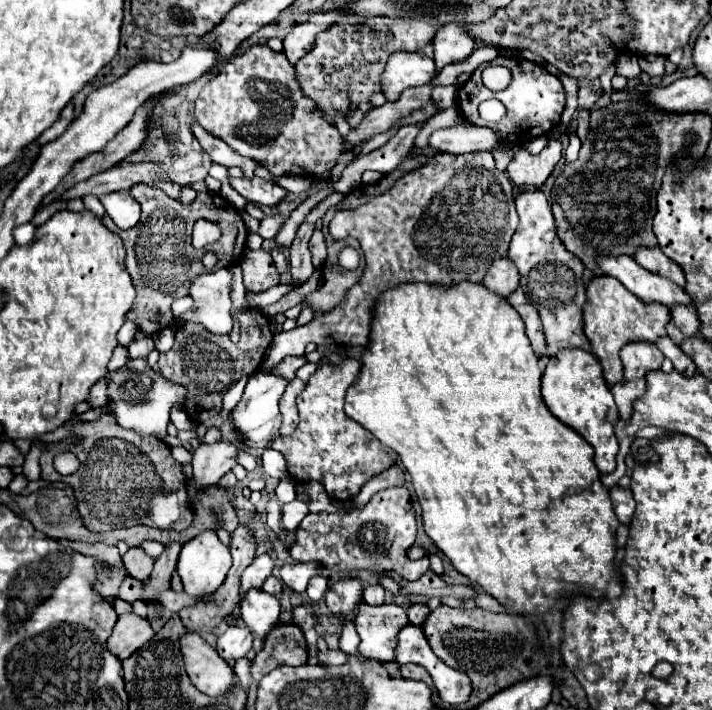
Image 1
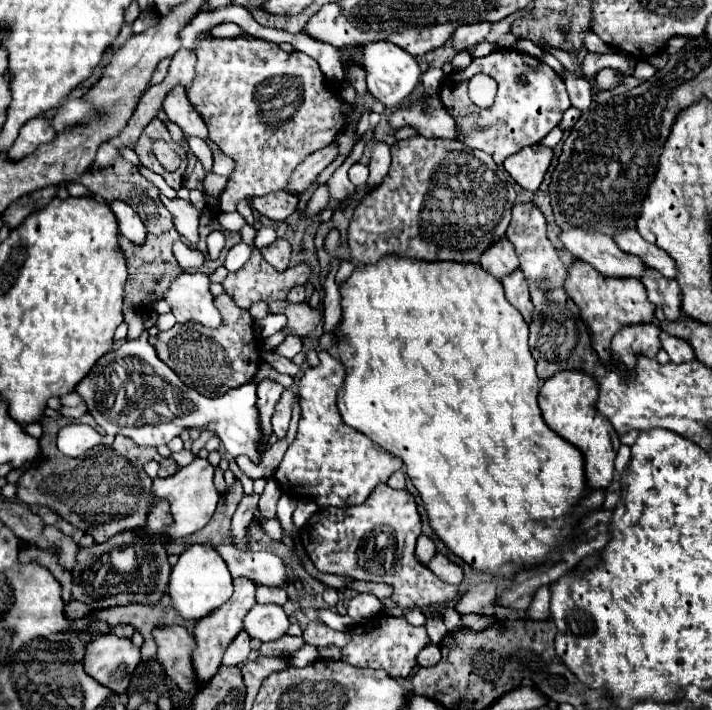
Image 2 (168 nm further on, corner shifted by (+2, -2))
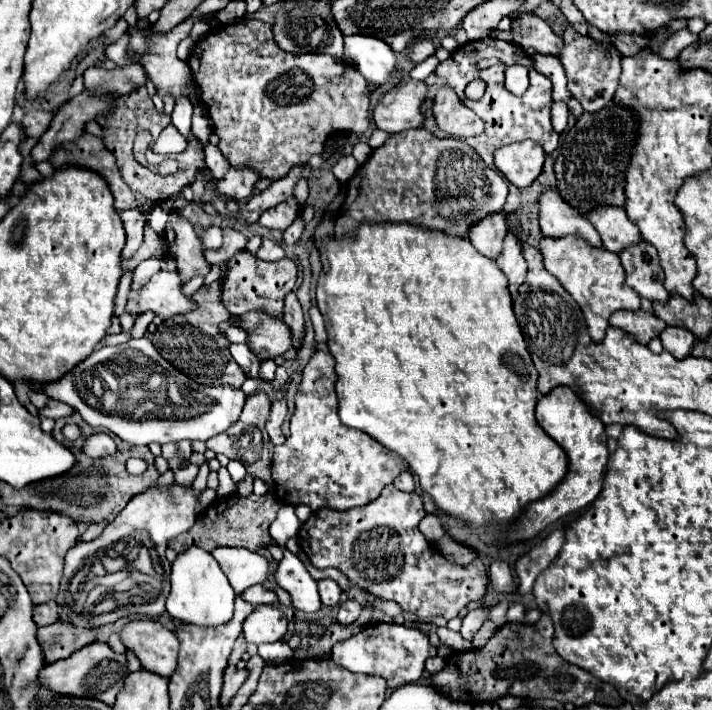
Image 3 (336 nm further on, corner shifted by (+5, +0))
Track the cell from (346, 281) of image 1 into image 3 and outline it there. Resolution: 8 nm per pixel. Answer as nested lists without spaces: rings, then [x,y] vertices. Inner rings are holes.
[[[262,311],[240,315],[238,327],[248,333],[246,345],[258,355],[260,363],[276,359],[292,347],[288,325],[282,319],[270,319],[262,315]]]

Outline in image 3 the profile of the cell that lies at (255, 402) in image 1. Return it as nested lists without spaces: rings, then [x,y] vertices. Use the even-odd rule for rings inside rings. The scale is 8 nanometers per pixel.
[[[148,339],[102,347],[58,381],[44,383],[40,389],[50,399],[74,407],[88,425],[114,433],[132,445],[164,445],[182,439],[206,441],[226,431],[230,423],[236,423],[246,401],[246,395],[236,387],[208,387],[188,379],[172,367]],[[144,373],[150,373],[146,381],[148,395],[144,395]]]

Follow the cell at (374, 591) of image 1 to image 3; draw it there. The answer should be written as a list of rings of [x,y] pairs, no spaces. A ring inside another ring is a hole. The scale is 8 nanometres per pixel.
[[[344,601],[344,603],[340,605],[340,609],[338,609],[336,623],[340,623],[340,625],[350,625],[350,623],[354,623],[354,621],[358,619],[360,611],[362,611],[362,605],[360,605],[360,603],[356,603],[356,601]]]

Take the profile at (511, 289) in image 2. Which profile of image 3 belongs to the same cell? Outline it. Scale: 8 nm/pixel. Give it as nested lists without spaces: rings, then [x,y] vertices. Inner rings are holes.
[[[508,233],[504,237],[504,247],[496,257],[496,265],[510,281],[510,295],[518,297],[518,287],[526,279],[526,259],[522,255],[522,245],[514,233]]]

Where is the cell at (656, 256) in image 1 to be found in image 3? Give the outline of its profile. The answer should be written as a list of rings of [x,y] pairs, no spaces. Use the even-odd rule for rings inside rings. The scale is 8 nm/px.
[[[614,205],[594,207],[588,213],[584,213],[584,217],[600,233],[604,249],[608,249],[612,253],[620,253],[624,247],[638,243],[642,239],[638,227],[634,227],[634,223],[630,223],[630,219],[626,217],[626,211],[622,207],[614,207]]]

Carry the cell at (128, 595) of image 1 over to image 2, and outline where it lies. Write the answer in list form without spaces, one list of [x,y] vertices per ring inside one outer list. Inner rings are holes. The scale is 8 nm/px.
[[[71,597],[71,601],[65,605],[65,615],[73,617],[73,619],[81,619],[81,617],[85,617],[85,615],[91,615],[91,609],[89,609],[89,605],[79,603],[77,599]]]

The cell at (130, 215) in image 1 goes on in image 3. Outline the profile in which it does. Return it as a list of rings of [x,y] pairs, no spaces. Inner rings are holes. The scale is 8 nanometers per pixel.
[[[128,209],[128,211],[120,211],[120,217],[124,221],[124,229],[126,229],[126,247],[122,251],[122,257],[124,259],[130,259],[138,247],[142,245],[142,239],[144,239],[144,225],[146,225],[146,219],[144,215],[138,211],[138,209]]]

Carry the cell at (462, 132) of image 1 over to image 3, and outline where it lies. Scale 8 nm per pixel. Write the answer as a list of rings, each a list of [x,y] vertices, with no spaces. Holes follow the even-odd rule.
[[[404,77],[396,87],[384,91],[372,109],[372,121],[386,133],[400,133],[406,129],[422,127],[420,103],[426,99],[428,89],[422,81]]]

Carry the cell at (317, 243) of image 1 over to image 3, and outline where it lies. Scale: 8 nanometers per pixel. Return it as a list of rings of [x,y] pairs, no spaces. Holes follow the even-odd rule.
[[[240,251],[228,263],[228,273],[222,281],[222,303],[232,315],[242,315],[248,311],[264,311],[274,319],[282,319],[284,297],[296,287],[296,263],[288,257],[282,261],[262,261],[248,251]]]

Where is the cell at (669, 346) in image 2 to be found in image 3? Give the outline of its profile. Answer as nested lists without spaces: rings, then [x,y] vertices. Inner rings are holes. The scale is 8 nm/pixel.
[[[666,327],[660,333],[660,341],[668,353],[672,353],[676,359],[682,359],[690,353],[690,347],[694,345],[696,337],[684,327]]]

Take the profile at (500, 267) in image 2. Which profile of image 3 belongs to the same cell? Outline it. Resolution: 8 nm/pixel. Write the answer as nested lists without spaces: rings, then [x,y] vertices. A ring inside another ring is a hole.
[[[494,213],[494,215],[486,215],[478,223],[474,223],[468,231],[468,237],[482,255],[496,259],[498,253],[502,251],[502,239],[506,237],[506,233],[508,233],[506,215]]]

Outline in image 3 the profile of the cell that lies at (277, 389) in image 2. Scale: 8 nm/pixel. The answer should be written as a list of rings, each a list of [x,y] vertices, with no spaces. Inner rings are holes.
[[[256,393],[256,395],[250,395],[246,399],[246,405],[242,409],[242,415],[240,419],[230,425],[222,435],[216,435],[212,439],[206,441],[206,447],[214,453],[224,453],[228,459],[234,459],[234,461],[240,461],[248,473],[252,473],[254,477],[262,479],[268,483],[270,487],[270,493],[274,495],[274,489],[272,489],[272,479],[270,479],[270,453],[268,453],[268,443],[270,439],[266,439],[266,429],[264,429],[264,423],[268,419],[268,413],[270,413],[270,399],[266,397],[266,393]]]

